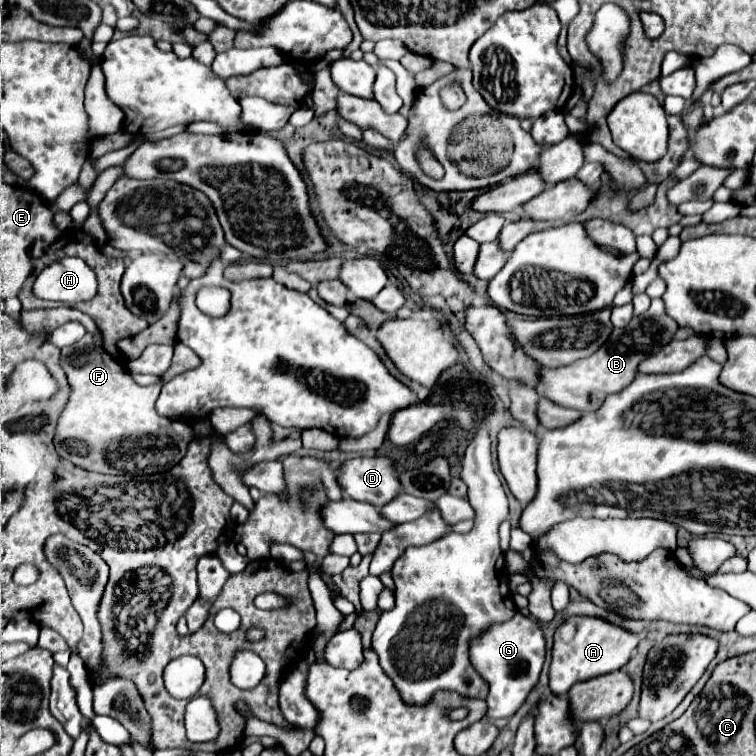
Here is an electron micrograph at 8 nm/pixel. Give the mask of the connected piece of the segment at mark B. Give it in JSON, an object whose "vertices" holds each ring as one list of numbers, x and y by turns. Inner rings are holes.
{"vertices":[[653,299,645,315,631,319,631,323,625,329,613,329,613,333,609,335,605,345,597,349,597,353,581,361,575,361,573,365,565,365,557,369,545,367,537,371,539,381,535,385,535,391,541,397,549,397,549,401,561,407,569,407,577,411,593,411,603,403,605,395,617,393,623,387,627,387,637,377,637,365,645,357,657,353,663,345,667,345,671,341,671,335,677,331,677,327,679,325,665,313,663,299]]}

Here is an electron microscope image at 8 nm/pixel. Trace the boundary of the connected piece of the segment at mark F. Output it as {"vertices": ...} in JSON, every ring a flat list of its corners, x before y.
{"vertices":[[87,339,63,347,59,363,69,379,71,393,69,393,69,403,65,405,65,409,57,419,53,445,57,449,57,455,69,459,73,465,97,473,125,475,129,473,127,469,117,469,107,463,107,445,111,441,117,441,121,437,165,435,177,441,177,449,187,449,189,443,197,439,197,433,189,423,173,423,169,419,159,417,155,411,155,401,163,385,176,375,192,370,201,363,196,353,182,343,175,344,172,364,162,375,161,380,147,387,137,385,121,363,117,363,105,349,97,349,93,341]]}

